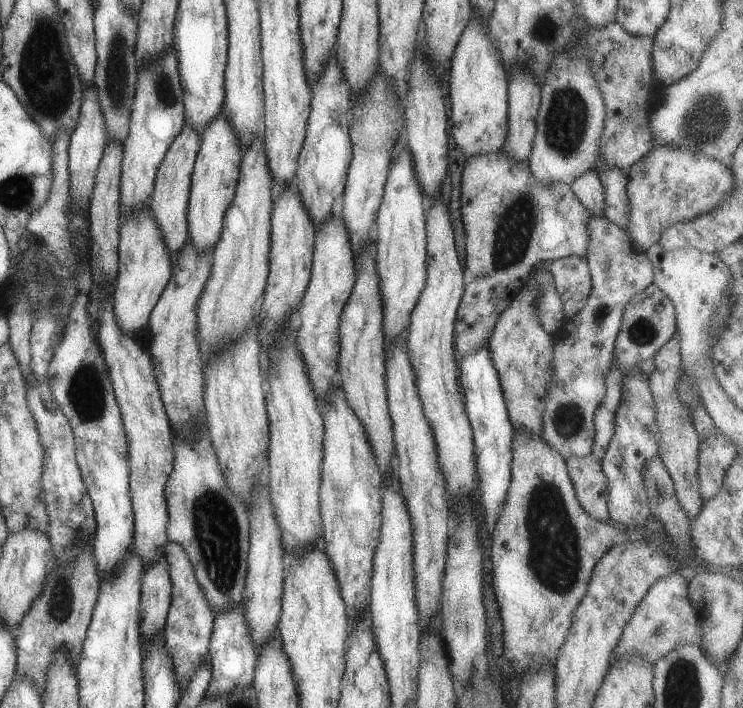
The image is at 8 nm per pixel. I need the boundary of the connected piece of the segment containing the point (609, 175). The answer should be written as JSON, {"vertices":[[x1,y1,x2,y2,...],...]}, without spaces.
{"vertices":[[603,168,597,173,603,188,603,216,621,230,625,230,629,222,629,204,625,196,627,171]]}

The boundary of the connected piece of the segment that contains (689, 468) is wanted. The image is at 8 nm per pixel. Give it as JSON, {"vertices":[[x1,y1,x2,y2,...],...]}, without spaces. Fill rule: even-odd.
{"vertices":[[677,332,655,352,650,361,652,365,650,365,647,373,647,382,649,382,649,393,653,402,654,426,658,437,657,455,674,485,675,497,680,508,690,520,699,513,703,502,698,494,696,478,696,455,699,437,690,422,687,408,680,402,678,391,675,390,675,386,679,382,679,374,681,374]]}

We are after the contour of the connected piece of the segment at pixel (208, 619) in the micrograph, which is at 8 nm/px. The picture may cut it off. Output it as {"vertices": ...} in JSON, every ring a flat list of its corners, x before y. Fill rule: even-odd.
{"vertices":[[167,543,163,546,163,556,167,560,167,574,169,575,171,592,170,603,163,625,162,635,165,648,171,658,171,668,175,674,175,682,179,690,185,690,189,684,189,676,195,668,208,660,208,644,212,633,213,612,199,590,199,584,193,574,193,566,177,543]]}

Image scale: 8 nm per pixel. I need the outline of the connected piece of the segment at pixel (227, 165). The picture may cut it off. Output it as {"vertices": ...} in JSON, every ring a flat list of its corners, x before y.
{"vertices":[[223,112,215,114,211,124,200,134,200,143,194,158,190,176,190,189,187,202,187,238,195,252,213,252,219,240,223,215,235,194,239,178,239,163,242,154,239,148,239,138,233,128,227,124]]}

